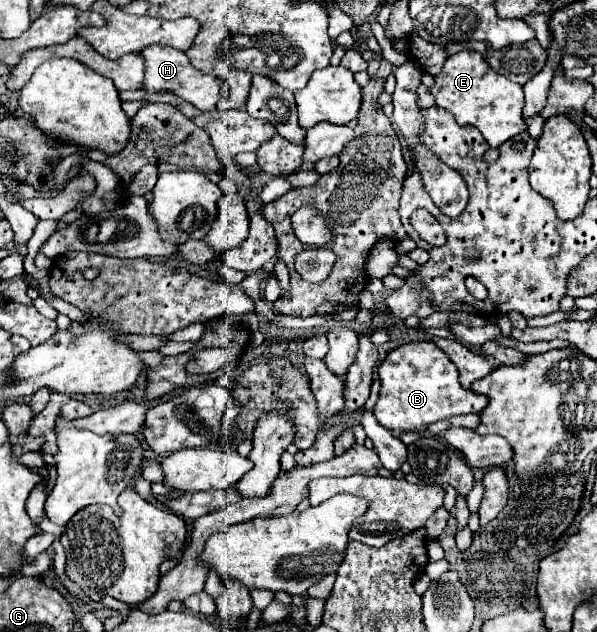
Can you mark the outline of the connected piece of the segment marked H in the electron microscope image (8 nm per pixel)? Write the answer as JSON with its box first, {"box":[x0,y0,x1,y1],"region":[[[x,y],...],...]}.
{"box":[140,45,224,111],"region":[[[150,45],[140,55],[146,61],[146,81],[144,81],[146,91],[172,91],[172,93],[180,95],[184,101],[192,103],[200,111],[214,111],[218,107],[218,103],[222,101],[224,89],[222,89],[218,77],[196,69],[184,51],[164,47],[164,45]]]}

